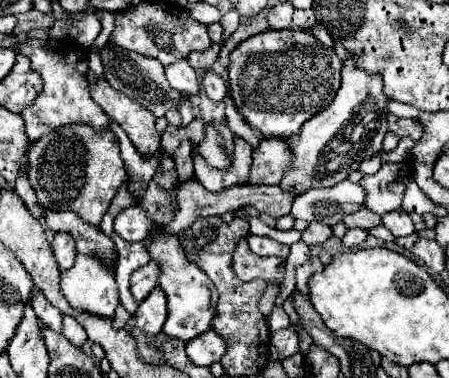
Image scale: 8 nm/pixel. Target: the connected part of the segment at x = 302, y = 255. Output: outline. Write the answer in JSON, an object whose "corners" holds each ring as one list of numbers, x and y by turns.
{"corners":[[297,241,297,243,291,245,291,253,285,261,285,283,283,283,283,287,277,295,277,305,281,305,293,293,293,289,295,289,295,269,301,263,305,263,309,257,311,257,311,253,309,253,309,247,305,247,305,243]]}

